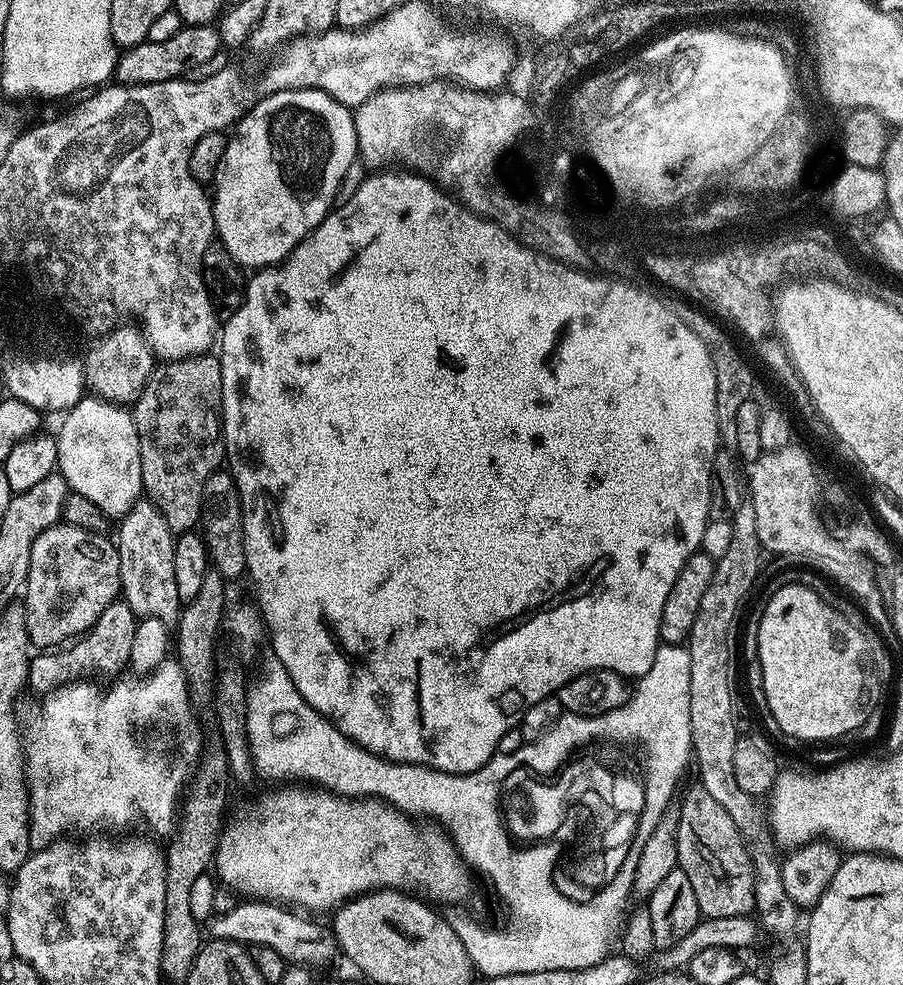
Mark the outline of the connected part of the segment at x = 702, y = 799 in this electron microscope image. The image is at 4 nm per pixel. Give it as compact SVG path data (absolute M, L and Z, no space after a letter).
M693 786L678 807L676 822L678 866L690 878L701 917L734 918L748 916L755 909L754 870L749 845L745 844L734 818L706 790Z

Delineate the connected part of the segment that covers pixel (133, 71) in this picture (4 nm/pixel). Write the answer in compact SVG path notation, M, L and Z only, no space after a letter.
M194 24L181 27L174 38L166 42L150 42L145 40L132 48L125 48L119 53L116 68L113 72L115 81L122 86L129 84L157 84L183 77L194 67L200 67L202 62L209 61L222 52L217 29L212 24Z

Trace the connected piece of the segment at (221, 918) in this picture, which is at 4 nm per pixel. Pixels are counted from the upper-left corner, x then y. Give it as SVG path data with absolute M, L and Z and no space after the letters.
M244 900L226 914L215 915L209 923L213 939L234 941L245 946L264 945L296 966L315 968L330 961L338 952L335 933L327 925L302 918L301 913L272 901Z

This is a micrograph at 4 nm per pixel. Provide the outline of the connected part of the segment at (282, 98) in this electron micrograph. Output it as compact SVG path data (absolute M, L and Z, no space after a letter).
M299 88L298 90L286 90L285 92L269 92L259 98L261 100L253 108L251 105L250 110L245 111L244 115L240 117L234 131L231 133L220 175L214 184L216 196L214 192L214 199L212 200L212 213L214 214L216 236L219 243L224 244L230 250L230 254L244 270L248 270L248 268L252 268L251 270L271 268L273 264L278 264L288 257L327 218L328 213L332 211L337 203L336 191L339 190L340 183L347 178L352 163L357 163L358 160L356 122L353 109L347 108L345 104L338 103L330 94L313 88Z

